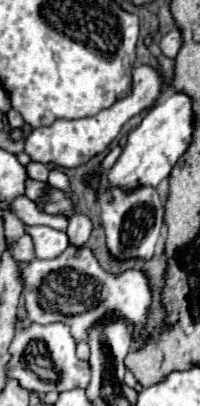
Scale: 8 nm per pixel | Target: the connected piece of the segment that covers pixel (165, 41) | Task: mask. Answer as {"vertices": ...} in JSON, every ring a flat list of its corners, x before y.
{"vertices":[[178,28,170,30,170,32,162,38,160,48,162,48,162,52,164,52,168,58,176,58,178,50,182,48,182,34,180,34,180,30,178,30]]}

